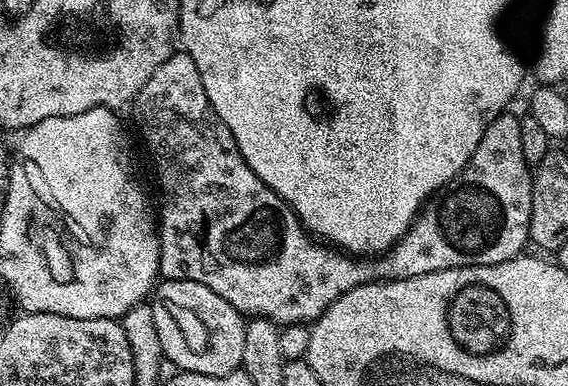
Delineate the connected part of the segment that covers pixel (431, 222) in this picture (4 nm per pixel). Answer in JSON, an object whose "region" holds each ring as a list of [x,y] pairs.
{"region":[[[185,51],[172,52],[171,58],[153,75],[149,75],[149,83],[141,87],[141,91],[135,97],[133,110],[135,109],[135,121],[139,124],[139,133],[143,136],[143,145],[147,148],[147,153],[151,156],[151,165],[155,168],[155,181],[159,184],[159,205],[157,209],[157,232],[159,234],[159,277],[164,281],[192,281],[201,283],[209,287],[209,291],[217,291],[225,303],[229,303],[244,318],[265,317],[269,321],[274,321],[280,327],[288,325],[307,325],[313,323],[321,316],[329,306],[334,303],[345,291],[355,287],[361,287],[373,281],[396,281],[397,279],[409,279],[417,275],[429,275],[433,271],[445,271],[453,267],[469,267],[470,265],[492,265],[493,263],[505,263],[509,259],[520,256],[524,252],[523,248],[528,248],[531,232],[529,223],[531,222],[531,208],[533,207],[533,191],[531,190],[531,178],[533,176],[532,166],[528,165],[525,154],[521,151],[521,127],[520,118],[514,117],[511,111],[504,111],[489,123],[485,135],[481,135],[481,143],[477,143],[477,151],[465,163],[465,167],[451,181],[446,189],[442,190],[440,199],[432,199],[427,202],[419,211],[418,217],[411,225],[411,230],[400,239],[392,249],[386,253],[378,254],[377,259],[360,259],[355,255],[348,255],[335,247],[324,247],[318,240],[312,239],[303,224],[299,222],[298,215],[292,211],[290,205],[286,205],[266,183],[252,171],[245,163],[229,127],[213,111],[209,103],[209,95],[205,95],[205,83],[201,83],[201,71],[197,71],[197,63],[193,63],[191,56]]]}

